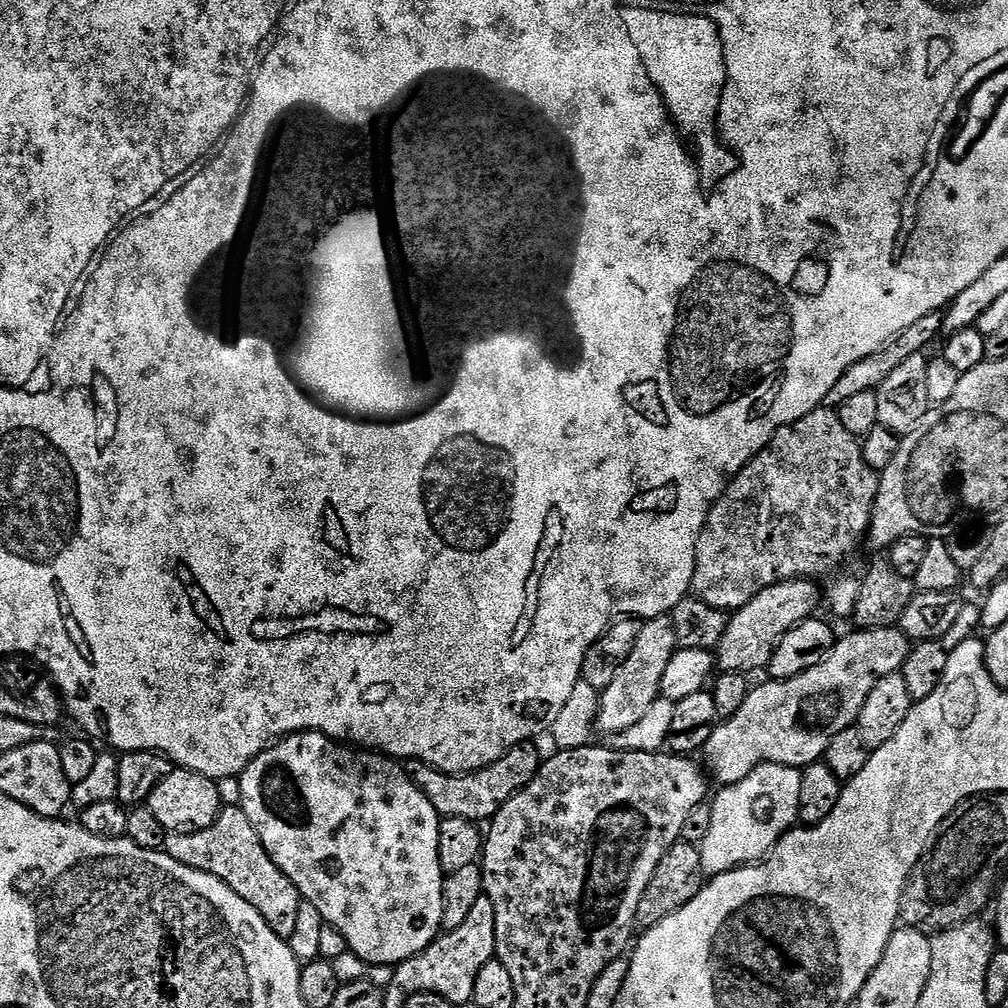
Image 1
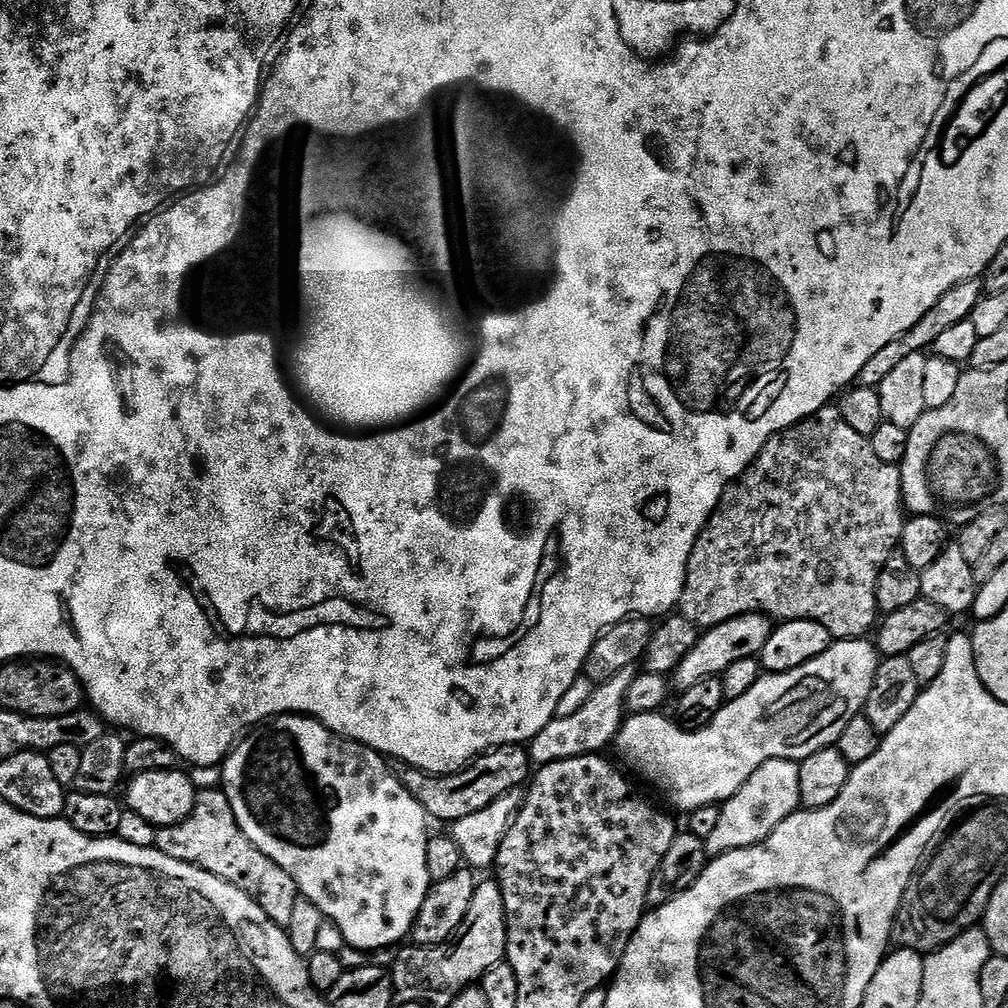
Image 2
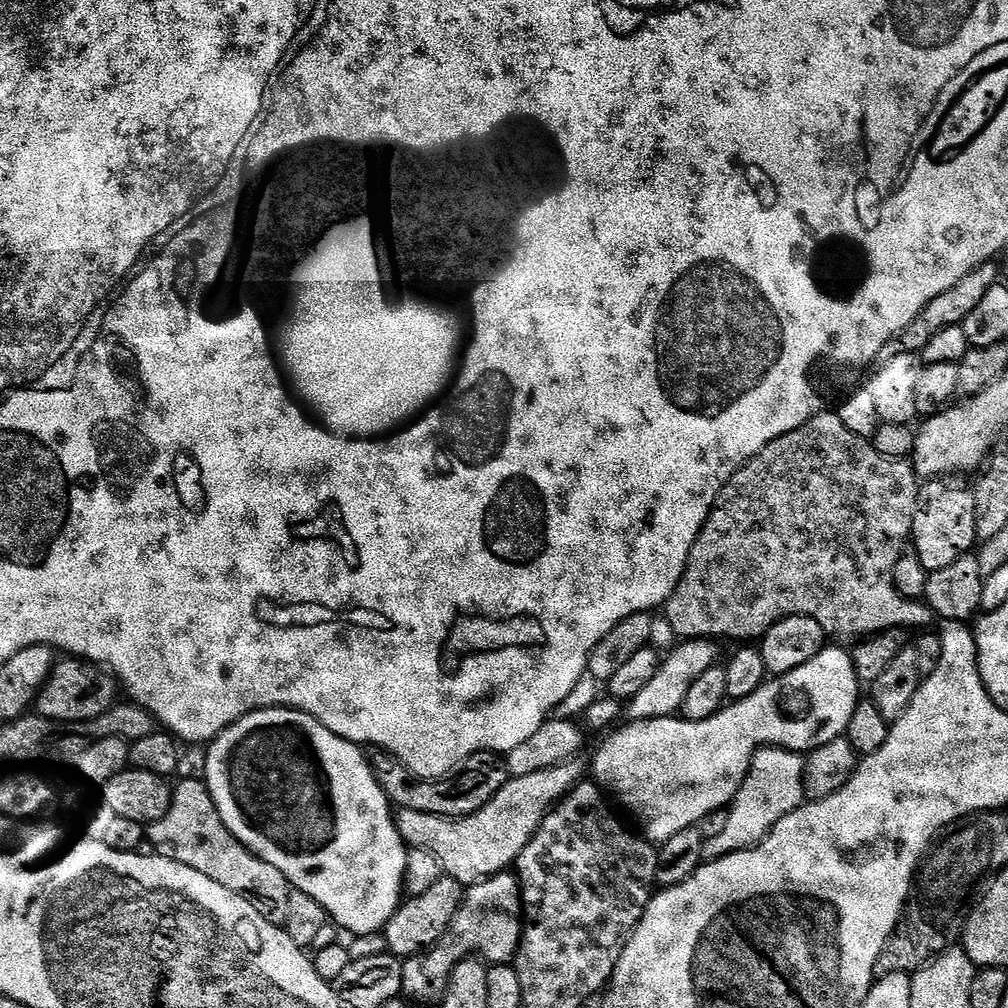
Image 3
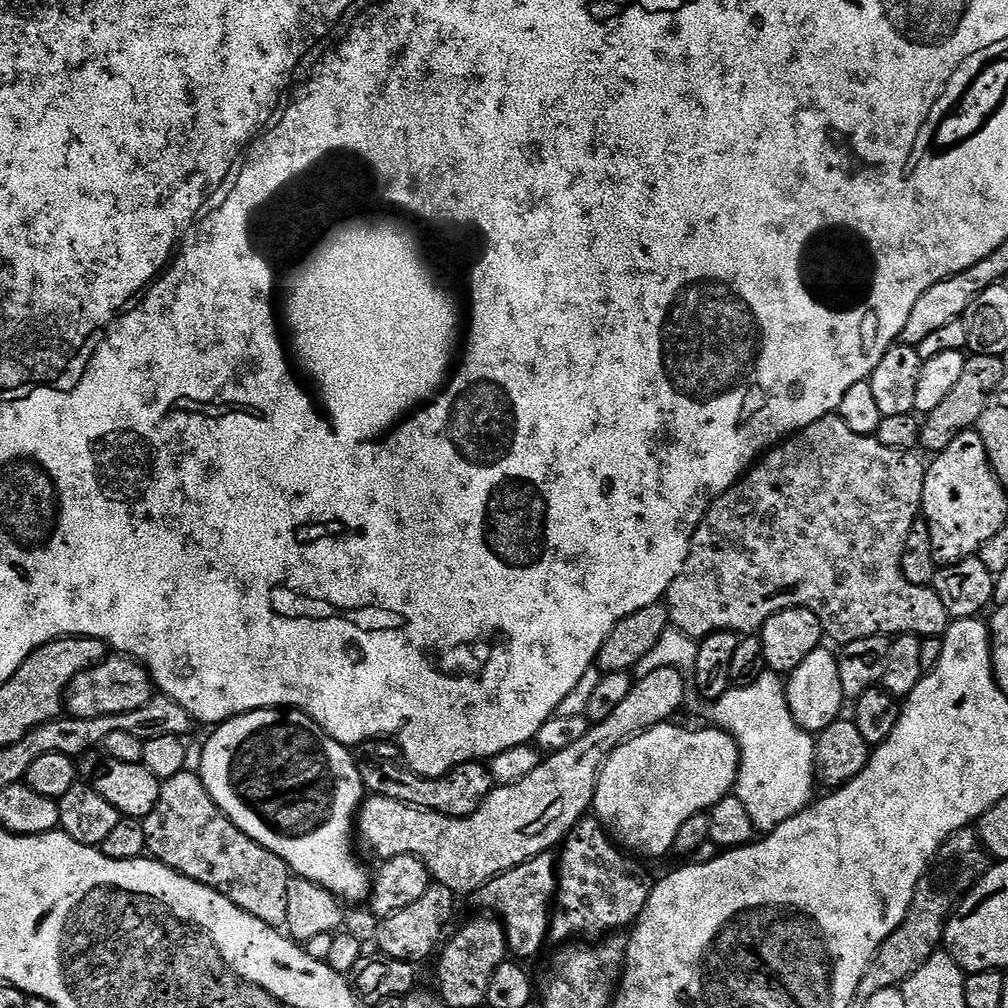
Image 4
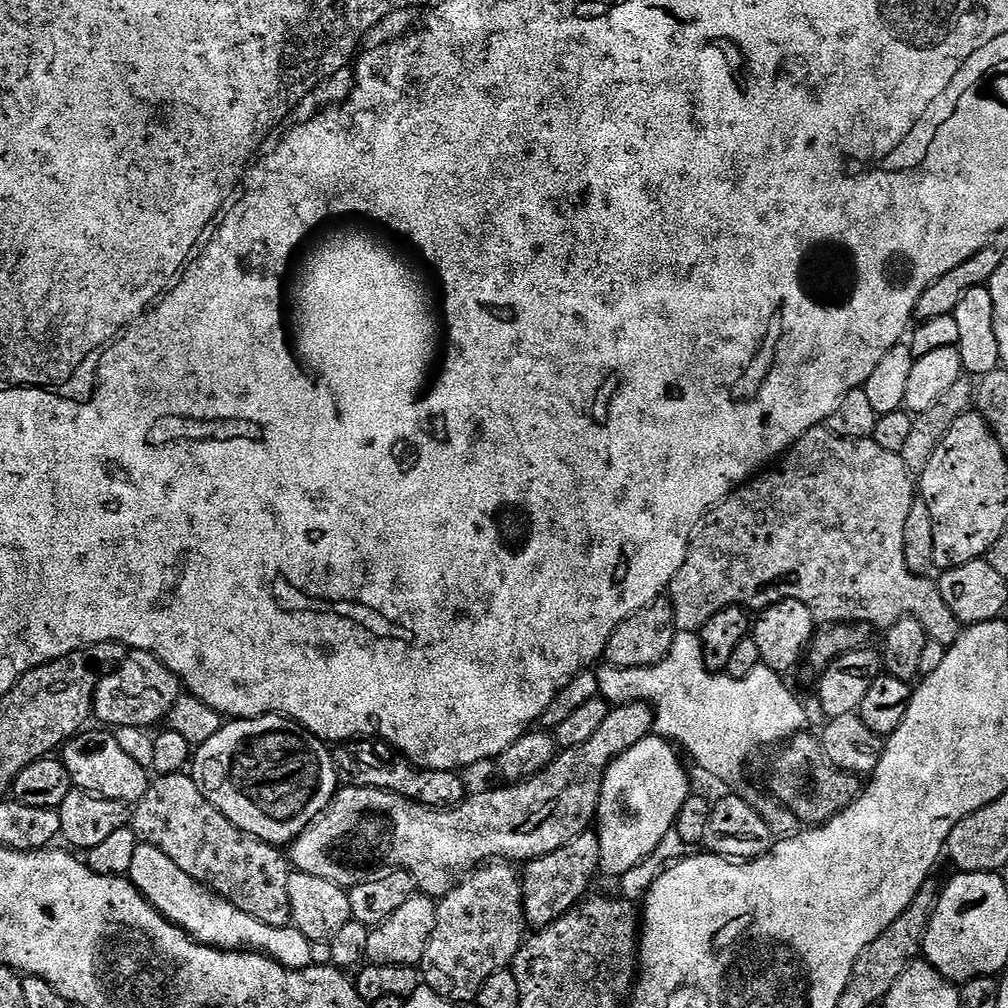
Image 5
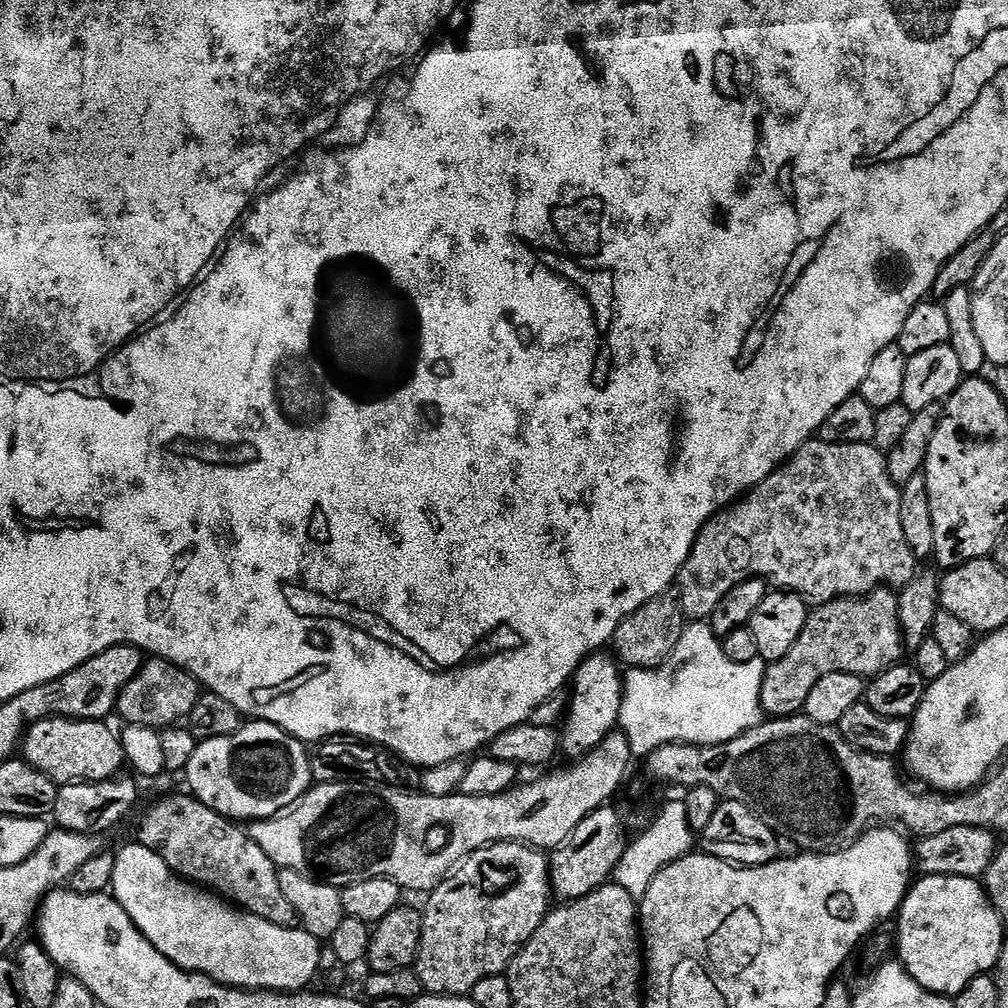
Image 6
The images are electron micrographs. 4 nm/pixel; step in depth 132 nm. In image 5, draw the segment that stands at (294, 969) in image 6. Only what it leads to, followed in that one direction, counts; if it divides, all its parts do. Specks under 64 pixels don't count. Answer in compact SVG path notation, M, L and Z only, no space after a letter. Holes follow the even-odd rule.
M143 842L137 843L132 865L128 871L132 884L162 915L187 932L200 944L209 944L221 950L251 950L263 952L272 960L279 962L283 968L313 967L310 958L310 946L313 941L307 940L297 928L291 926L279 928L266 926L266 922L258 922L258 918L250 918L238 906L226 902L210 889L199 884L190 874L178 870L162 850Z

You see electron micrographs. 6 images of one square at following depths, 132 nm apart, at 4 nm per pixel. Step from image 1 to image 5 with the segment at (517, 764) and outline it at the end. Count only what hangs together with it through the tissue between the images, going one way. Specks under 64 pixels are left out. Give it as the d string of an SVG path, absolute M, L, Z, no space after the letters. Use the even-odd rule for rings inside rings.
M357 738L347 742L340 742L331 749L332 761L336 767L336 779L345 788L381 788L384 792L393 792L413 800L415 804L425 804L428 808L451 808L464 803L464 778L459 771L436 772L433 768L421 768L397 752L387 742L377 742L372 738Z

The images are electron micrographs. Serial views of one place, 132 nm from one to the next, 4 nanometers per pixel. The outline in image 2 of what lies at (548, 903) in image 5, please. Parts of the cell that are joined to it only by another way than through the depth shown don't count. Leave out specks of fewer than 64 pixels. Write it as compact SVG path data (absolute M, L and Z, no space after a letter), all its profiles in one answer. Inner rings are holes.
M492 878L481 879L477 883L470 910L466 910L462 926L458 926L455 938L447 944L439 948L404 947L396 952L396 961L390 969L395 1003L406 1006L415 1000L436 996L438 1003L450 1006L464 988L479 982L490 966L505 963L508 954L508 915L502 902L500 885Z

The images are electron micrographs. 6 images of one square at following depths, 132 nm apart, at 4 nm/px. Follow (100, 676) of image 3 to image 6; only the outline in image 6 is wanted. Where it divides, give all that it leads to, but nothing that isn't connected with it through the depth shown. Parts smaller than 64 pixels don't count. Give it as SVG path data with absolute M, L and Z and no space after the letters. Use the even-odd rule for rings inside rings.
M148 658L139 674L126 686L126 690L122 690L116 712L124 724L163 730L187 721L190 710L194 710L201 694L202 686L186 670L168 660Z

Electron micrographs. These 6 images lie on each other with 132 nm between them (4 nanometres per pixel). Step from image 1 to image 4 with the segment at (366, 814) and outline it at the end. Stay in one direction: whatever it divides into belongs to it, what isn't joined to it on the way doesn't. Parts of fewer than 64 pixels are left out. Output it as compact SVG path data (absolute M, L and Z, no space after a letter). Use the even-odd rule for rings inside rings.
M263 708L257 712L247 712L244 716L235 716L233 720L225 720L213 732L216 733L209 740L203 741L204 753L198 775L206 786L210 798L214 798L214 802L234 822L234 826L238 826L238 830L242 830L250 839L261 844L266 850L278 854L278 858L282 858L295 875L330 890L335 896L339 896L341 901L347 902L349 905L351 905L350 903L356 904L359 900L360 903L367 901L368 894L372 890L370 872L364 869L363 862L356 857L356 852L352 849L354 821L359 813L361 803L365 799L366 789L358 774L358 766L352 761L352 752L345 745L325 734L304 712L295 710Z

